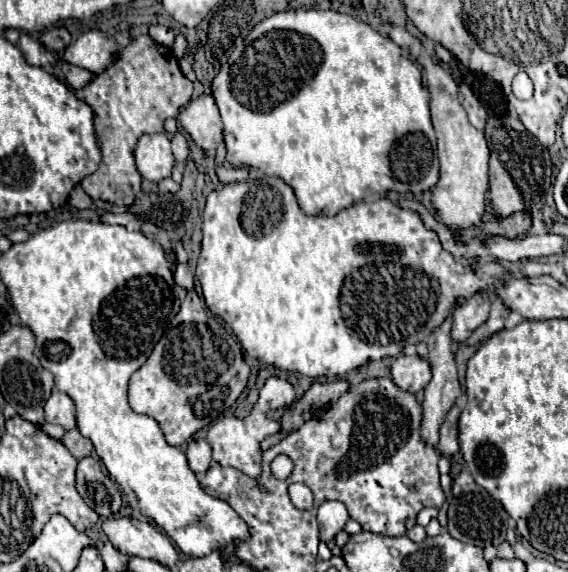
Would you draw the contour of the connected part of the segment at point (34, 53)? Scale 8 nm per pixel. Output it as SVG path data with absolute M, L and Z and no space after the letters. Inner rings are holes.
M20 33L20 41L18 41L18 49L22 51L24 59L30 63L30 65L40 65L40 57L42 57L42 45L38 39L30 37L28 33Z

